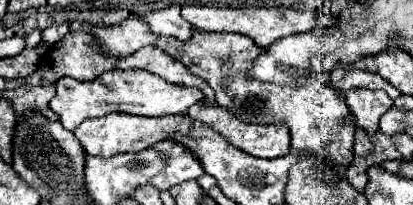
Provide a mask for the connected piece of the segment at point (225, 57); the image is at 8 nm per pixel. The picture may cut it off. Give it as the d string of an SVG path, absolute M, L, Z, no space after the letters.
M127 20L117 26L91 26L83 22L73 22L69 32L83 30L87 34L95 34L99 42L99 52L109 58L131 56L143 46L157 46L171 54L171 58L183 62L195 76L203 78L215 92L215 104L221 108L233 108L231 112L243 120L253 124L285 124L291 132L291 148L297 152L313 152L329 166L345 170L353 162L353 136L357 130L355 120L351 120L351 112L345 100L329 88L319 76L307 78L299 88L277 86L269 82L257 82L247 78L253 60L265 52L251 38L241 34L219 34L219 32L195 32L189 42L179 42L175 38L151 34L151 28L139 20Z

